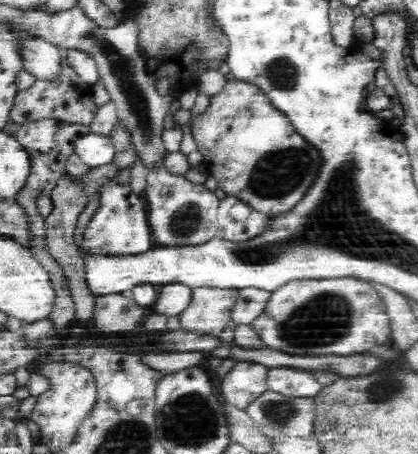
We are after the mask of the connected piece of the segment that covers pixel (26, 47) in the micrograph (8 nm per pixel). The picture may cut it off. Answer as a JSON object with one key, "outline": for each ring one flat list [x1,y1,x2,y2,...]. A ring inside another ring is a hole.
{"outline":[[27,36,20,41,23,68,37,80,55,81,61,72,63,51,41,38]]}

